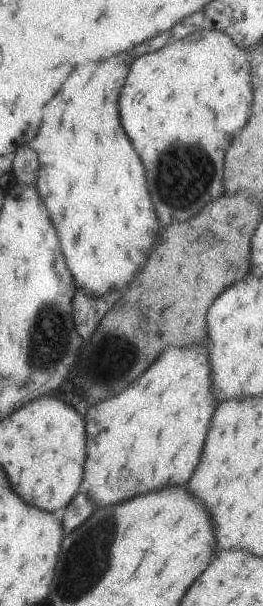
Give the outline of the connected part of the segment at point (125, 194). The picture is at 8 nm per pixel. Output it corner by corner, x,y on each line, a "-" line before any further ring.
120,52
100,62
76,66
62,82
60,90
42,108
40,128
34,140
30,140
30,148
38,154
35,188
58,236
59,250
70,272
71,284
74,290
82,289
94,298
124,286
134,276
158,230
158,218
148,196
144,168
118,122
116,100
129,70
126,58
128,52

